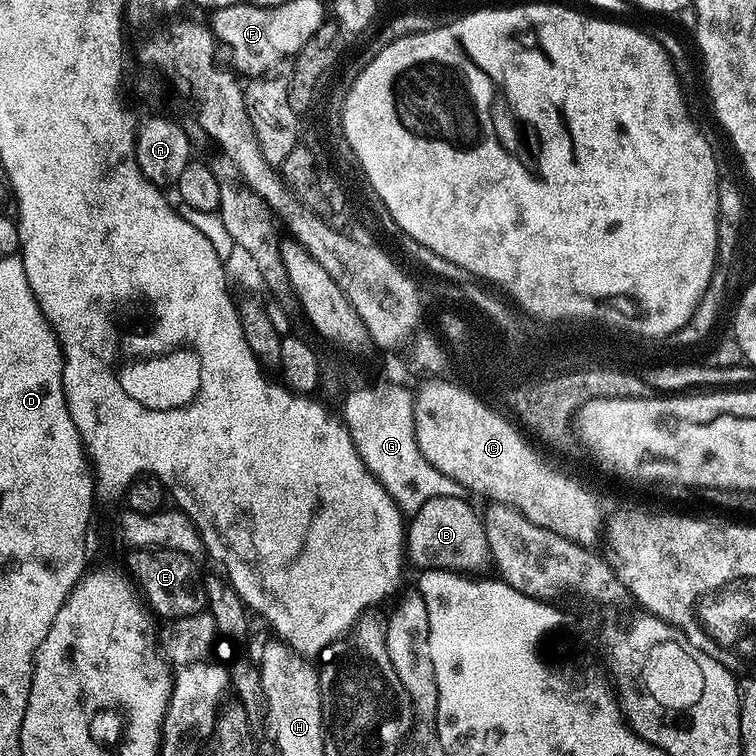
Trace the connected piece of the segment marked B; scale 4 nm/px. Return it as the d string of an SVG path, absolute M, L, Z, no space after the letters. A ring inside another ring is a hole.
M432 498L425 506L413 513L406 528L405 547L409 561L418 566L417 569L427 570L429 568L446 568L451 571L475 572L484 564L488 564L491 556L489 554L489 543L486 542L483 519L478 512L468 504L467 499L458 498Z

